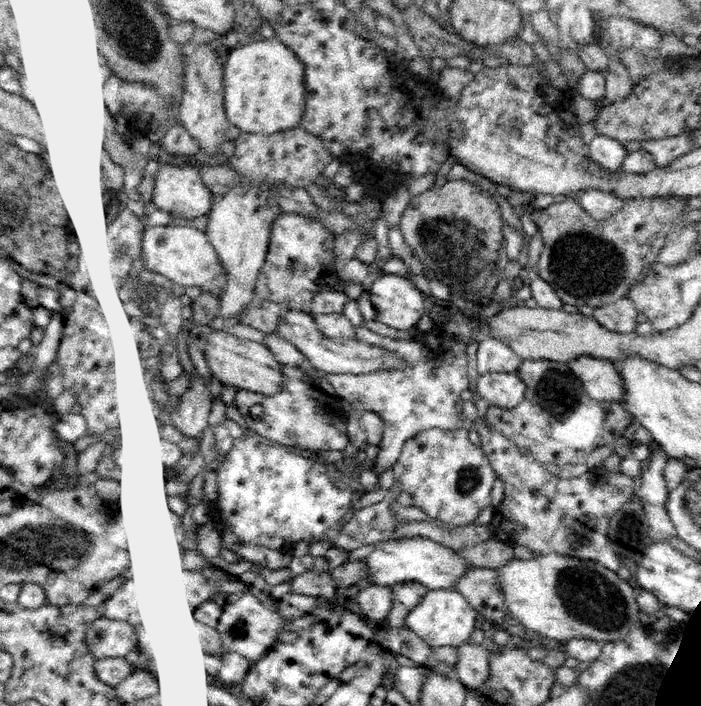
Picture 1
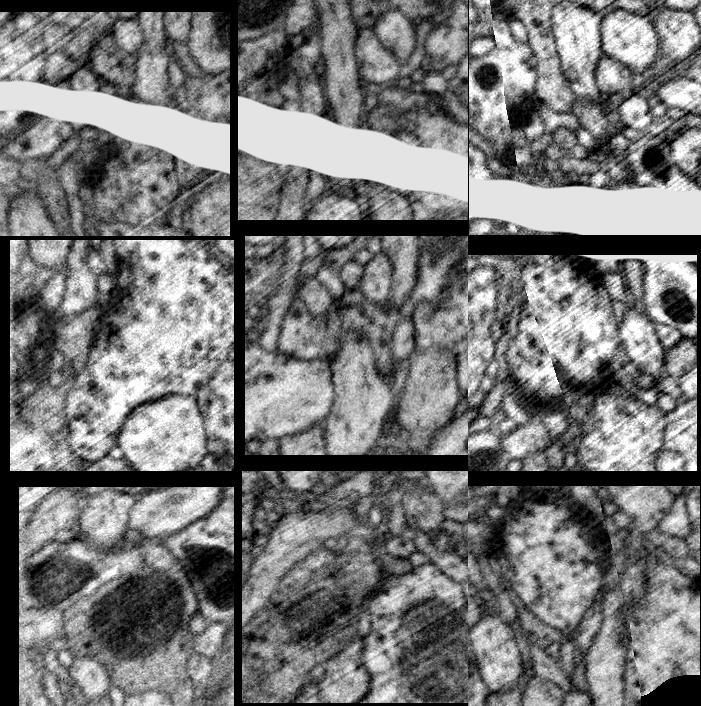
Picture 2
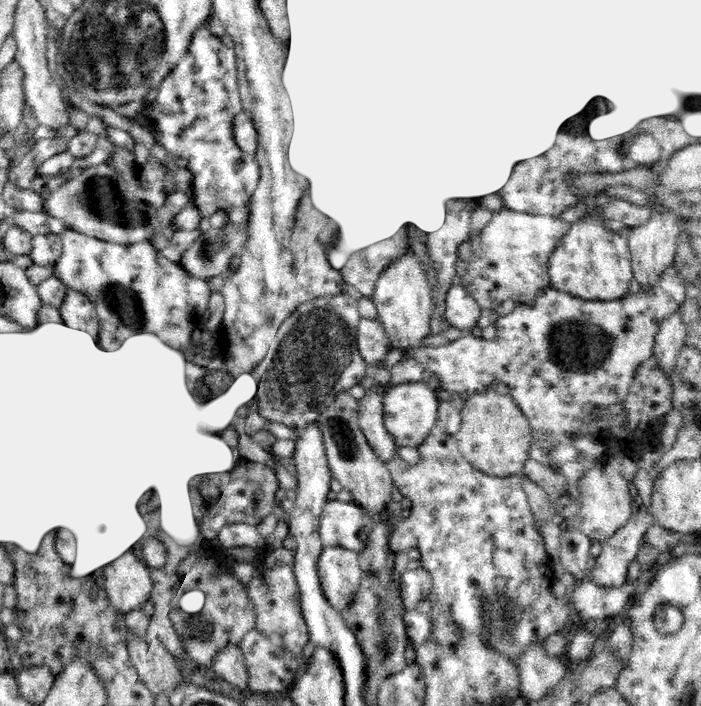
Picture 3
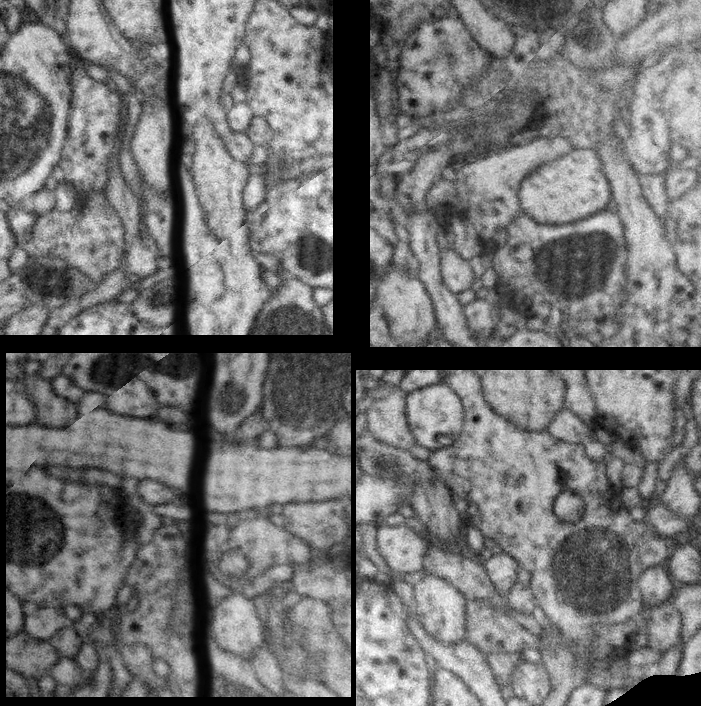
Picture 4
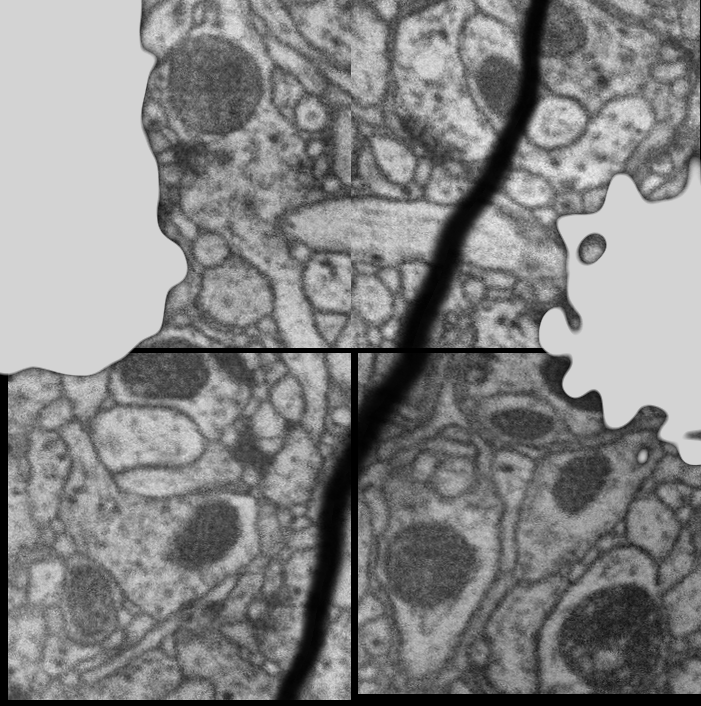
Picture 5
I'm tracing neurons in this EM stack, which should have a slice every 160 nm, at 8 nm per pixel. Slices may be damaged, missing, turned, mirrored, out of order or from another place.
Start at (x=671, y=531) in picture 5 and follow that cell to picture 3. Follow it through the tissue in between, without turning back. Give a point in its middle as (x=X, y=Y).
(x=41, y=93)

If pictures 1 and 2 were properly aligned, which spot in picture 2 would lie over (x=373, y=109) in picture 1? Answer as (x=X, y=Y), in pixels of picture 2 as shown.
(x=161, y=328)

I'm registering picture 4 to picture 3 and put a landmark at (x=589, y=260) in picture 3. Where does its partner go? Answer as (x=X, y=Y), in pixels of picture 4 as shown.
(x=555, y=181)

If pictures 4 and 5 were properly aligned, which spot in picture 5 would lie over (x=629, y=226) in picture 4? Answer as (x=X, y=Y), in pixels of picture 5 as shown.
(x=95, y=388)

